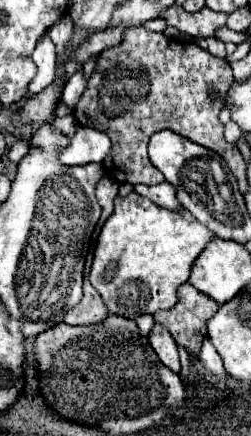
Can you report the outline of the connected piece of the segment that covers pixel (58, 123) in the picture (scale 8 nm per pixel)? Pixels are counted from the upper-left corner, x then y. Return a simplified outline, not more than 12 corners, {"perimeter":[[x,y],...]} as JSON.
{"perimeter":[[74,116],[54,118],[52,128],[72,136],[78,128]]}

